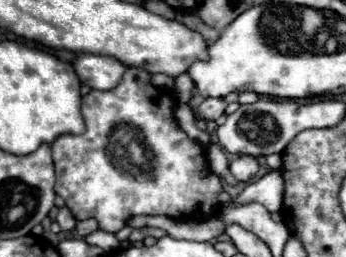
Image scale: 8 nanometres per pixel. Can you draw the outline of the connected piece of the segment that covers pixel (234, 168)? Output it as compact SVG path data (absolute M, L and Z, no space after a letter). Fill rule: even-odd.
M241 155L229 163L229 171L237 181L251 181L255 177L255 173L259 171L259 165L257 165L255 157Z

